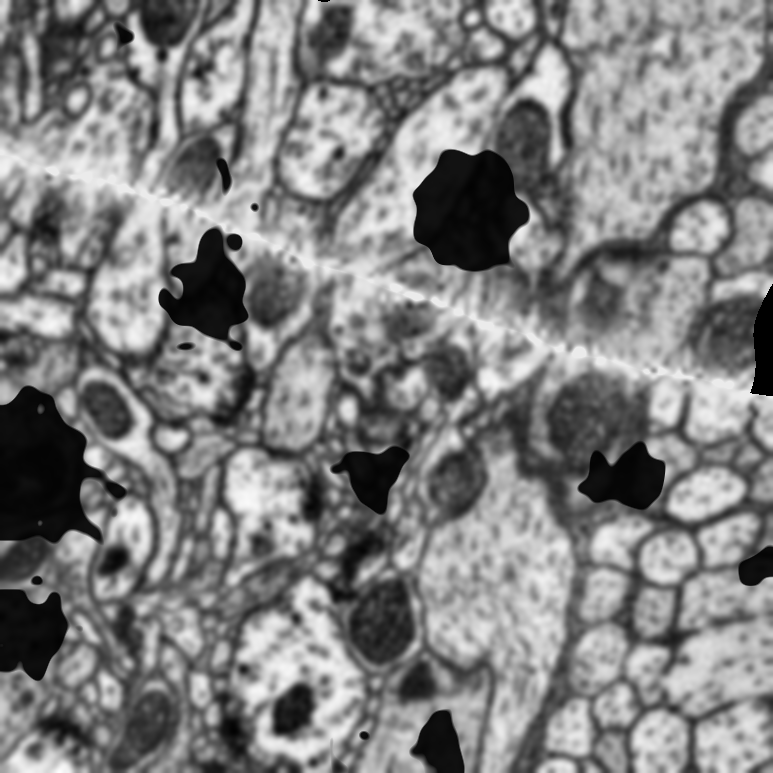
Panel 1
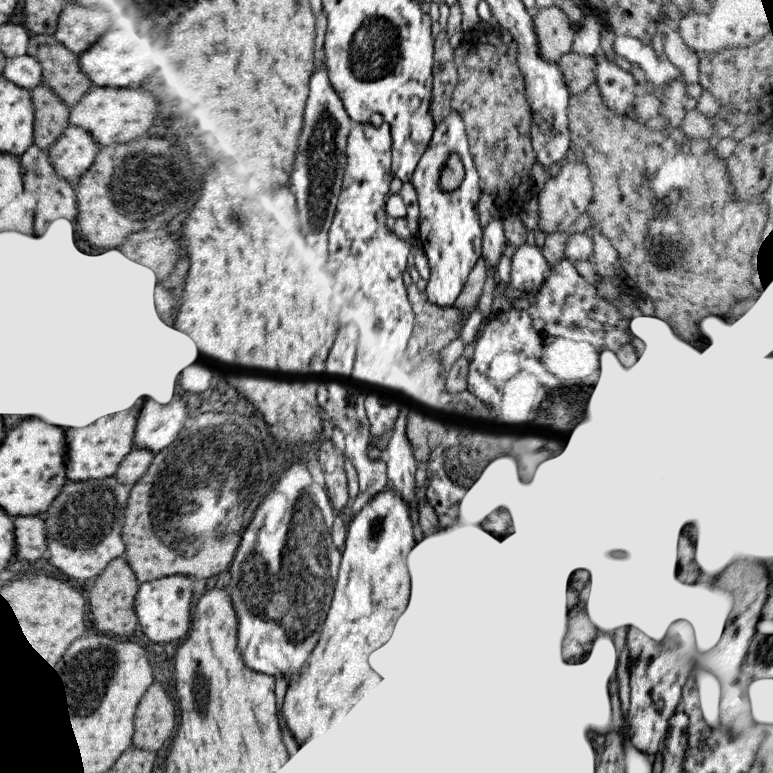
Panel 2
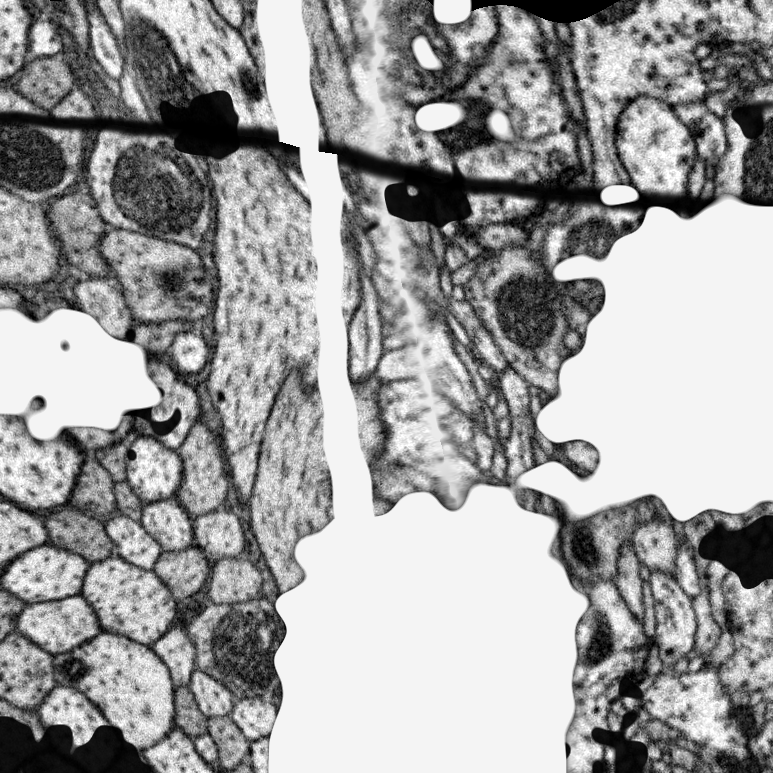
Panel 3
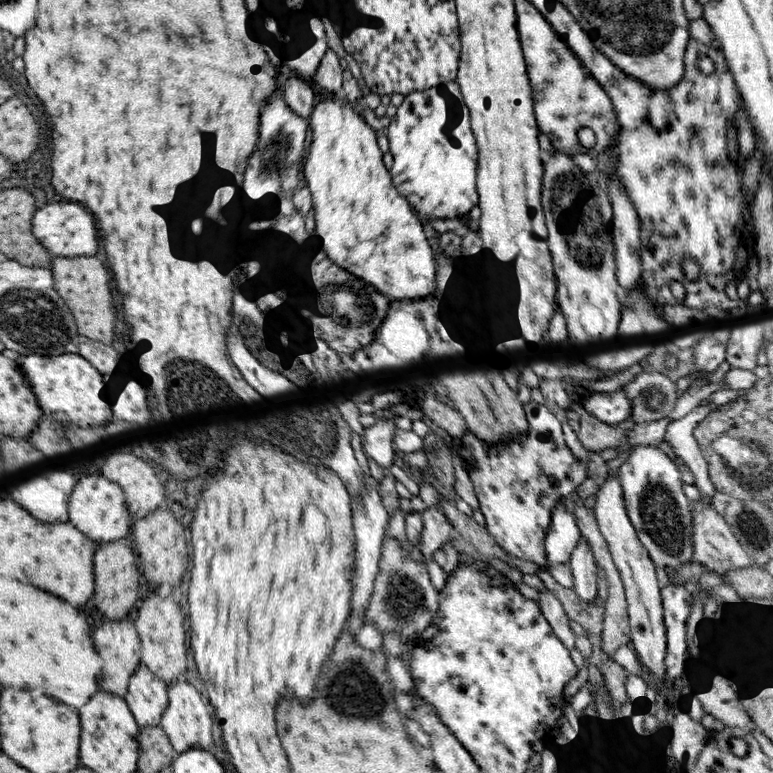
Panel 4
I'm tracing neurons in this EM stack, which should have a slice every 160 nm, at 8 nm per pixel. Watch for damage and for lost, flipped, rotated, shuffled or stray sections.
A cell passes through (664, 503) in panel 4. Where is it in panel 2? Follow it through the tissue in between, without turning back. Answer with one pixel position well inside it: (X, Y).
(544, 94)

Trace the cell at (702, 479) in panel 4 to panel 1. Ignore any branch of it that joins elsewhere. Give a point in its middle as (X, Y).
(96, 459)

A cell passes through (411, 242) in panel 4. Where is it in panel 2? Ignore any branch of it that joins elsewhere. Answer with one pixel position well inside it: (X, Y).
(372, 580)

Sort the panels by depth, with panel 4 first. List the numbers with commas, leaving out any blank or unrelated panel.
4, 1, 2, 3

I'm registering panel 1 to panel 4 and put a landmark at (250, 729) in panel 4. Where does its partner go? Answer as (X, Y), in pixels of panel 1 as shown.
(511, 735)

